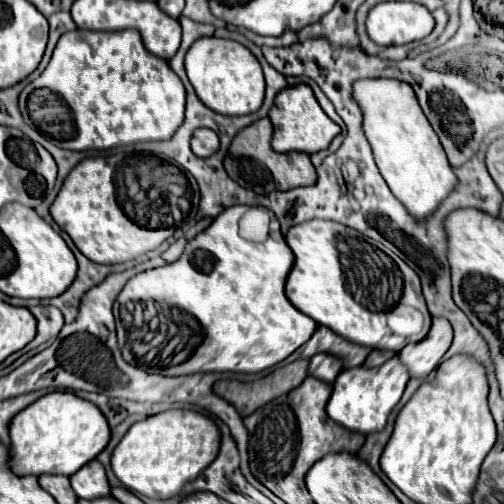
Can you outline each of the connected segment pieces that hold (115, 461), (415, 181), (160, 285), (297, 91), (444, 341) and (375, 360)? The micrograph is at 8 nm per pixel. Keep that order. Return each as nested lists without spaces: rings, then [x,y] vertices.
[[[167,410],[135,422],[115,448],[111,466],[131,492],[149,498],[173,498],[215,460],[219,442],[219,428],[209,416],[195,410]]]
[[[361,78],[353,86],[353,98],[363,110],[363,130],[375,156],[375,164],[389,190],[419,220],[437,210],[441,200],[455,186],[455,174],[447,162],[445,150],[427,122],[415,92],[409,84],[391,78]]]
[[[231,206],[231,208],[223,210],[223,212],[209,224],[209,228],[205,228],[205,230],[199,232],[193,240],[187,242],[187,246],[185,246],[185,250],[183,250],[183,254],[181,254],[179,260],[175,260],[175,262],[171,262],[171,264],[167,264],[167,266],[153,268],[153,270],[145,270],[145,272],[133,276],[133,278],[125,284],[125,288],[119,292],[119,300],[117,300],[117,302],[121,302],[121,304],[127,304],[127,302],[149,302],[149,300],[153,300],[153,302],[165,302],[167,308],[175,310],[175,320],[171,318],[171,324],[165,326],[165,334],[159,334],[159,330],[155,330],[157,334],[153,334],[153,336],[133,336],[133,334],[129,336],[129,328],[125,326],[125,338],[119,338],[119,348],[121,348],[121,352],[123,352],[123,358],[125,358],[131,366],[137,366],[137,368],[141,368],[141,370],[145,370],[145,372],[149,372],[149,374],[163,374],[163,376],[183,376],[183,374],[195,374],[195,372],[247,372],[247,374],[253,374],[253,372],[261,372],[261,370],[265,370],[265,368],[269,368],[269,366],[275,366],[277,362],[285,360],[289,354],[293,354],[299,346],[303,346],[303,344],[311,338],[311,334],[315,332],[315,326],[317,326],[317,324],[315,324],[309,316],[305,316],[303,312],[299,312],[299,310],[287,300],[285,290],[283,290],[283,288],[285,288],[285,278],[287,278],[287,274],[289,274],[289,270],[291,270],[291,266],[293,266],[293,254],[291,254],[291,250],[289,250],[287,244],[285,244],[285,238],[283,238],[281,230],[279,230],[279,224],[277,224],[277,222],[271,222],[269,236],[267,236],[267,240],[261,242],[261,244],[243,240],[243,238],[239,236],[239,232],[237,232],[237,222],[239,222],[239,218],[241,218],[247,210],[249,210],[249,206]]]
[[[307,84],[283,88],[275,98],[275,104],[269,112],[269,120],[273,124],[271,146],[275,152],[299,150],[299,152],[313,154],[313,152],[327,148],[331,144],[331,140],[341,132],[341,128],[321,110],[321,106],[317,104],[317,100],[313,96],[313,90]]]
[[[433,318],[429,334],[417,344],[407,344],[399,352],[399,358],[409,368],[411,376],[429,376],[441,364],[441,358],[449,350],[451,340],[451,324],[445,318]]]
[[[371,350],[371,354],[367,356],[365,366],[367,366],[367,368],[377,368],[377,366],[381,366],[383,362],[387,362],[387,358],[391,358],[391,356],[393,356],[391,350]]]

